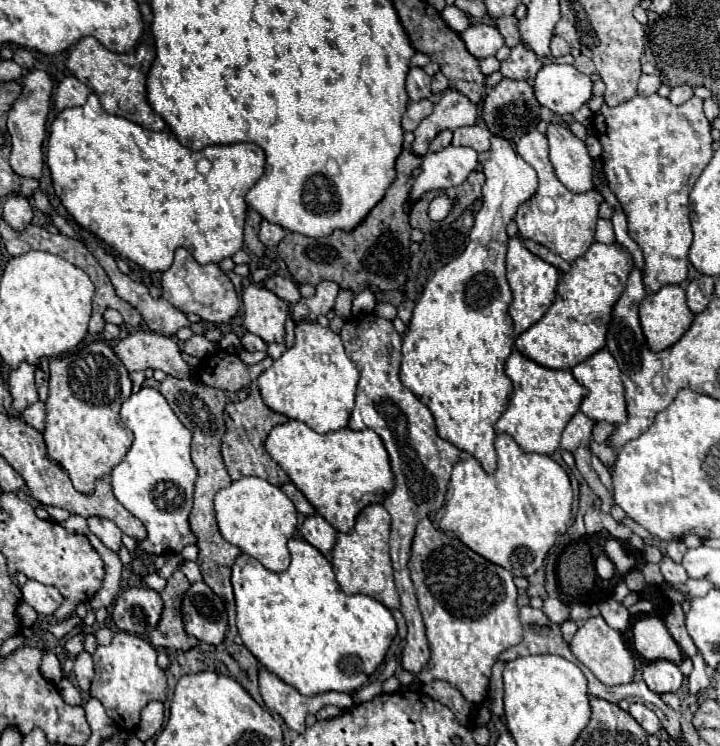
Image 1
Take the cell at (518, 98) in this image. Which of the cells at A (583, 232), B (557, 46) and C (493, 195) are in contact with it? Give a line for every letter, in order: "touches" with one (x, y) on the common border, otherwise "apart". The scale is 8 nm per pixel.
A: touches (524, 134)
B: apart
C: touches (503, 138)

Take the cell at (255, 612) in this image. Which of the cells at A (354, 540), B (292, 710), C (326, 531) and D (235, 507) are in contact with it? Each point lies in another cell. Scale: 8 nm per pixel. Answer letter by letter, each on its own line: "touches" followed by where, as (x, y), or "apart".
A: touches (357, 593)
B: touches (298, 690)
C: touches (313, 546)
D: touches (267, 568)

